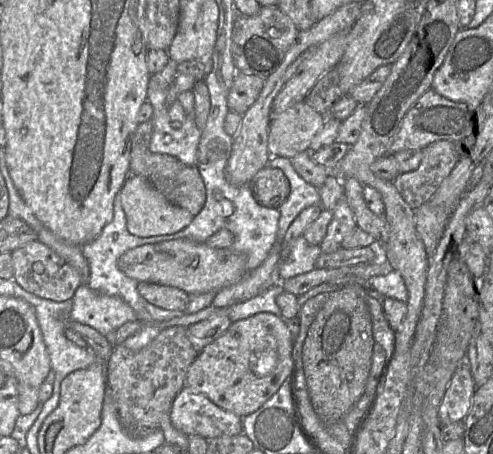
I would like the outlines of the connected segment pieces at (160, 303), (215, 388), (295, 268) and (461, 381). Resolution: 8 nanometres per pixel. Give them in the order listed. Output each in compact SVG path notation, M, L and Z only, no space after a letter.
M138 282L137 290L150 304L165 310L183 311L189 304L189 294L175 287Z
M261 312L243 320L233 322L231 326L211 344L207 345L196 357L193 363L190 365L186 375L186 387L193 392L199 392L206 395L215 405L223 410L232 412L243 418L256 410L258 410L273 394L275 394L281 387L283 382L288 378L288 381L292 378L292 353L291 350L294 347L291 338L290 331L287 327L286 320L281 316L276 316L272 313Z
M304 237L297 238L291 244L288 256L279 260L278 270L281 281L314 269L316 260L321 254L319 245L309 244Z
M464 363L455 370L439 406L440 422L463 422L470 410L476 388L470 367Z

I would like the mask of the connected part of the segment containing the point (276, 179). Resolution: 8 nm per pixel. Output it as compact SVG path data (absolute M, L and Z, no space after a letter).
M269 165L260 169L249 183L252 194L263 207L279 209L290 194L290 183L284 173Z

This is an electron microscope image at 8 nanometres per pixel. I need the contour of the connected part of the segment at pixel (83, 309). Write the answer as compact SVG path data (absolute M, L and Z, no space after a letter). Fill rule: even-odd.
M86 284L76 290L71 301L71 319L95 329L113 346L123 345L144 325L120 297L99 293Z

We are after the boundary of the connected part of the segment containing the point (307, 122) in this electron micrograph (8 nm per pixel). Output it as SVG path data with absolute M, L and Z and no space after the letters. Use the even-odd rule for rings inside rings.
M301 100L270 123L268 150L272 157L292 158L298 153L309 151L315 135L322 128L327 116L315 111Z

